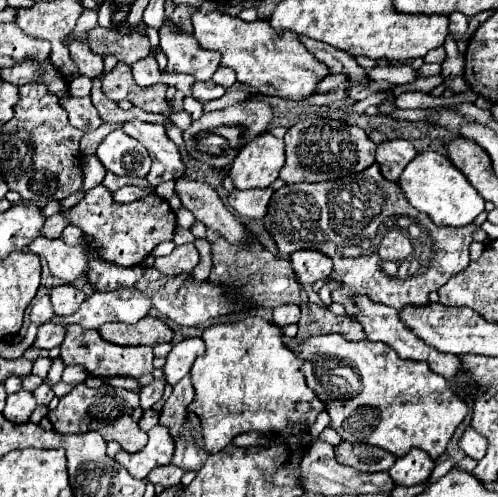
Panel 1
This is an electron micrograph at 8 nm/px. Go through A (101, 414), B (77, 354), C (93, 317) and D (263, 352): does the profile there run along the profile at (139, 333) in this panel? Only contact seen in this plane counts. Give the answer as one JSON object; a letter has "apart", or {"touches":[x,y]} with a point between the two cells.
{"A":"apart","B":{"touches":[119,344]},"C":{"touches":[123,322]},"D":"apart"}

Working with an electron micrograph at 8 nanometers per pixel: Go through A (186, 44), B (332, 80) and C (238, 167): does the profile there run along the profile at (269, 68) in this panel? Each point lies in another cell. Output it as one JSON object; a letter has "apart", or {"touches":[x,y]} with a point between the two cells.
{"A":{"touches":[207,49]},"B":{"touches":[319,82]},"C":"apart"}

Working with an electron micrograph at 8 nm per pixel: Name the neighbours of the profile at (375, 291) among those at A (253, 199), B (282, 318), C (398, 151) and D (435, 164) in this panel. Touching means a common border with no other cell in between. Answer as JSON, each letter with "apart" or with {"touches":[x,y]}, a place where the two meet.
{"A":{"touches":[267,205]},"B":"apart","C":{"touches":[383,175]},"D":{"touches":[426,214]}}

